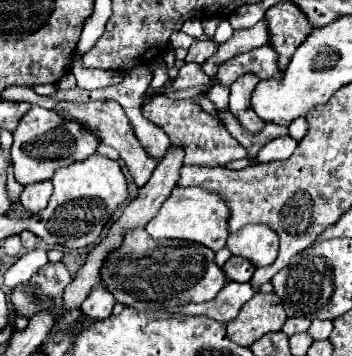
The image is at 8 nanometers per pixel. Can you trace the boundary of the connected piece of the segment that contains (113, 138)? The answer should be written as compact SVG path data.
M108 99L88 101L88 103L60 101L60 103L56 103L54 111L60 113L60 115L68 115L68 117L72 117L72 119L76 119L76 121L88 125L94 133L98 133L98 137L102 139L104 145L114 147L114 149L120 153L120 159L126 163L126 167L128 167L128 171L132 173L134 183L136 183L138 187L142 187L142 185L150 179L150 175L152 175L152 171L154 171L154 167L156 167L156 161L146 155L144 147L138 143L134 131L130 129L130 123L128 123L128 119L126 119L122 107L120 107L116 101L108 101Z

